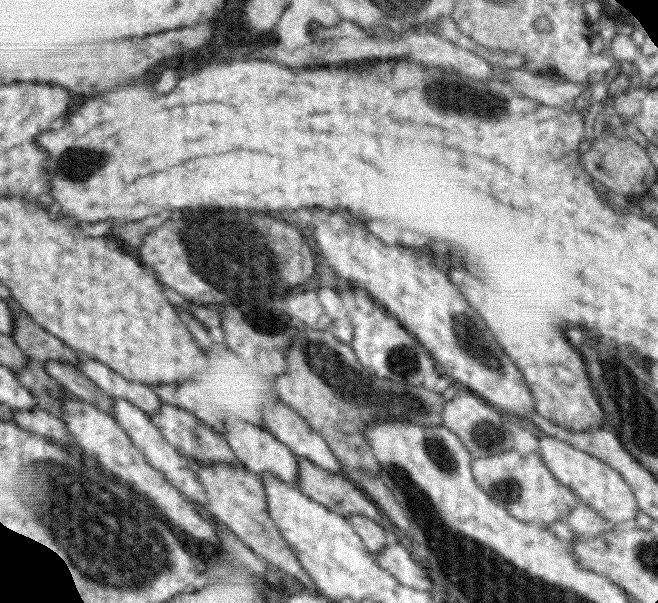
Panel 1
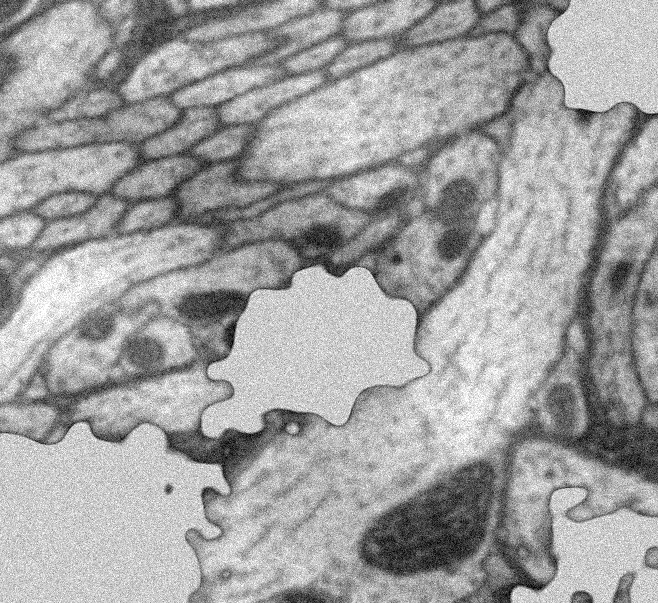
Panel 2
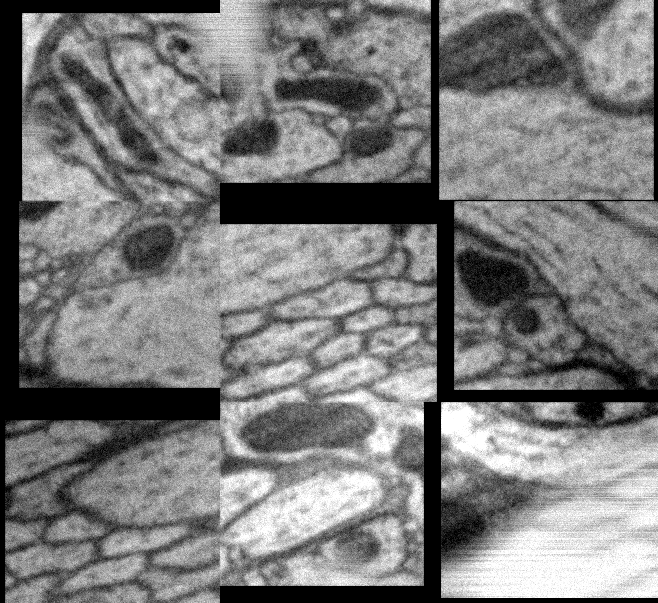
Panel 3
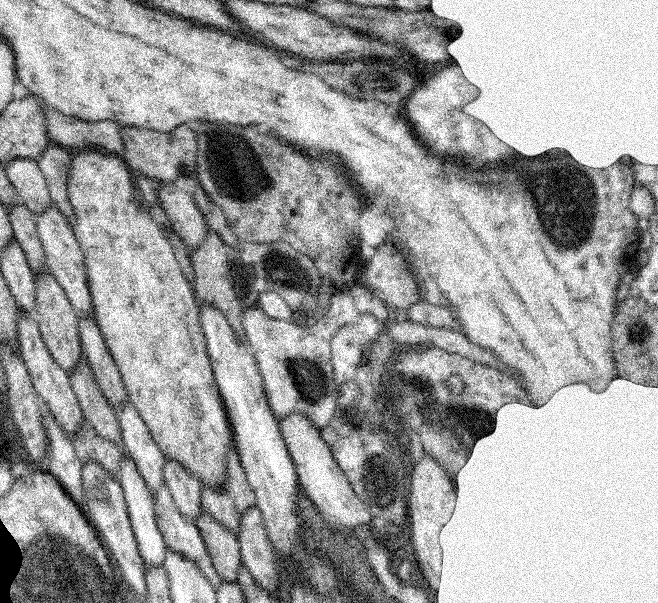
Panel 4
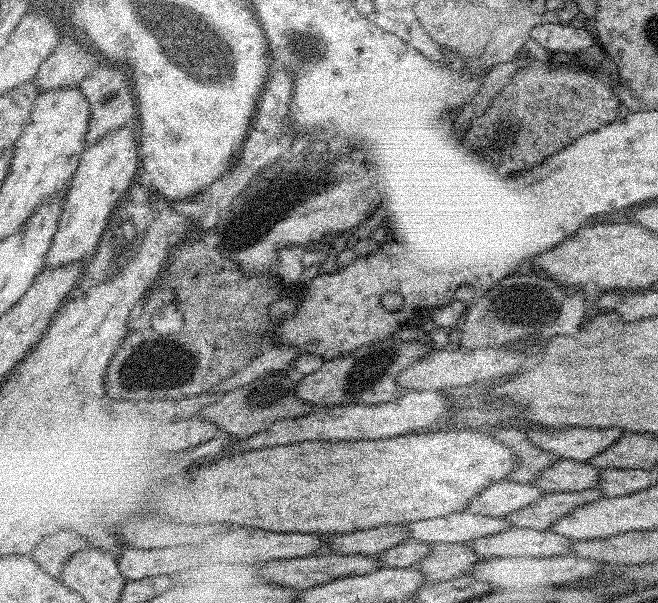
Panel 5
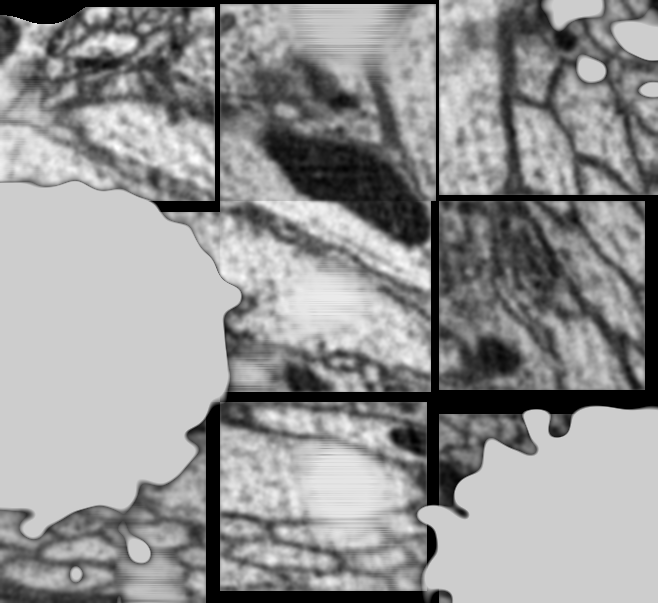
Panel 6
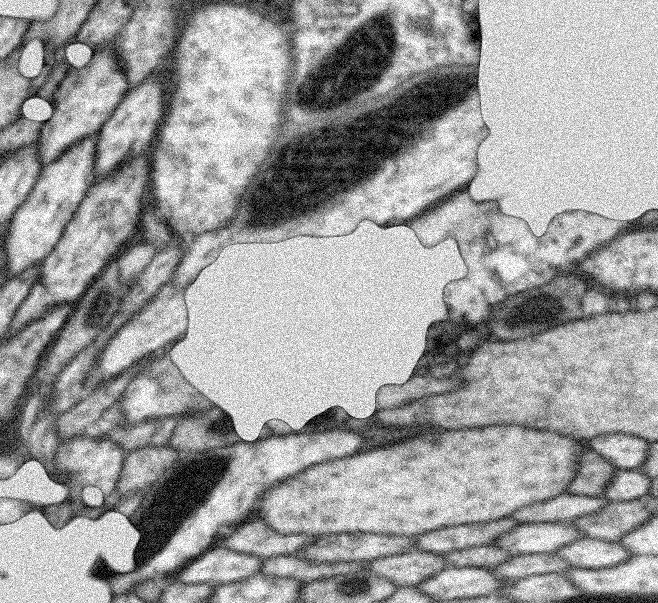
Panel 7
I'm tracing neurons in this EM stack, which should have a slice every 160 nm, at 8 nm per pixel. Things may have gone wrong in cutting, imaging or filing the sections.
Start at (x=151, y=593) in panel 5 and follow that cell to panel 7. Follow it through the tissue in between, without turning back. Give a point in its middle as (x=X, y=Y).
(x=180, y=597)

